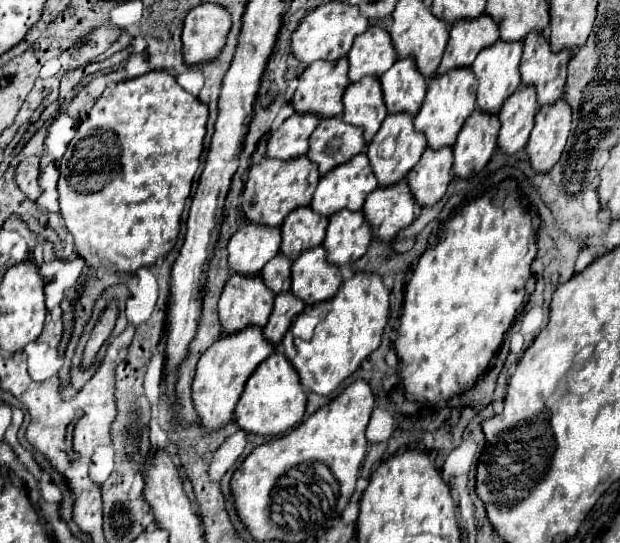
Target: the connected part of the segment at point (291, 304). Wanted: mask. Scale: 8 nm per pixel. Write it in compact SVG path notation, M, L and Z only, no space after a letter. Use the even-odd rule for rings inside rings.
M286 290L286 294L276 294L274 310L268 318L268 324L264 326L264 336L270 338L274 344L280 344L292 318L298 316L304 308L306 304L300 298L296 298L290 290Z

